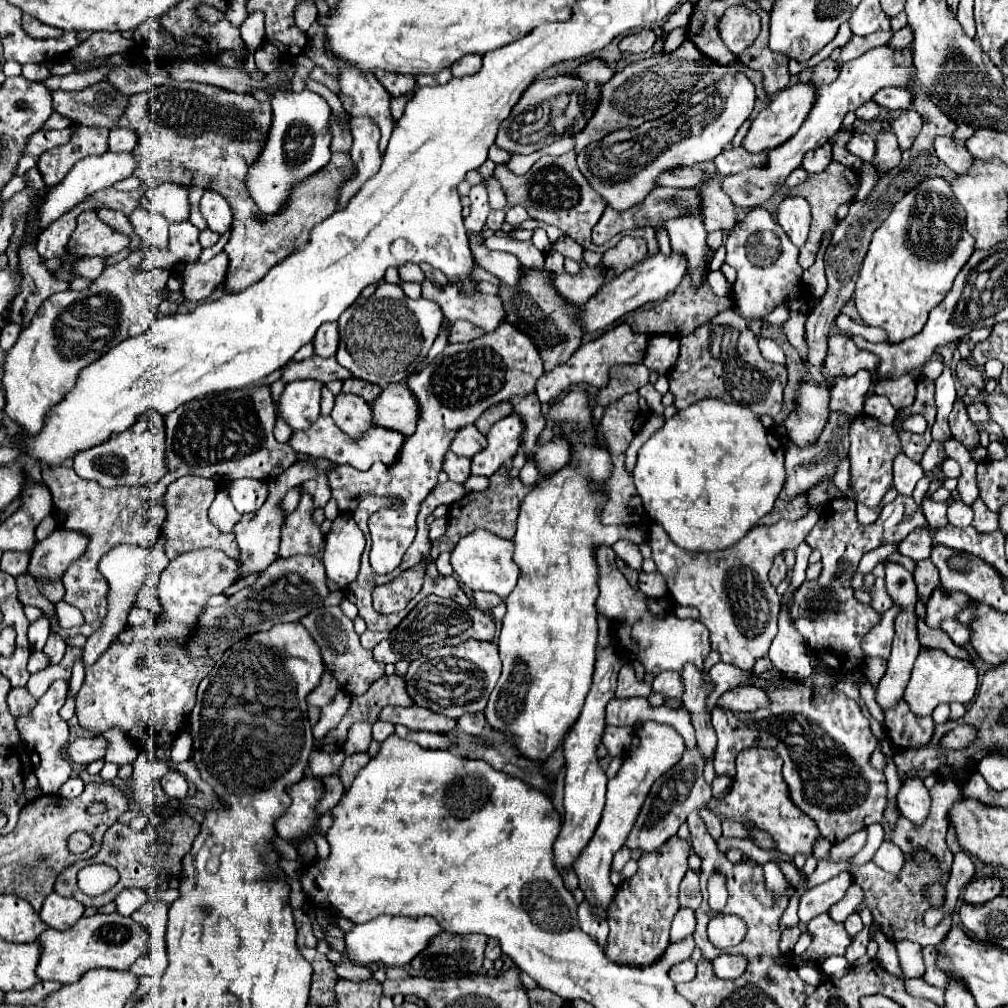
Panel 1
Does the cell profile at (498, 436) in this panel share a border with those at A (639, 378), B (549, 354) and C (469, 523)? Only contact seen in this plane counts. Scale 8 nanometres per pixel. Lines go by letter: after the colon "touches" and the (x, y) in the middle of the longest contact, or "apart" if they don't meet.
A: apart
B: apart
C: touches (499, 468)

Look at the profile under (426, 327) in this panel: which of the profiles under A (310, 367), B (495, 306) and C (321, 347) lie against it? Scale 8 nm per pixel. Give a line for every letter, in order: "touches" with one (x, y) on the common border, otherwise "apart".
A: touches (343, 366)
B: touches (437, 304)
C: touches (338, 338)

